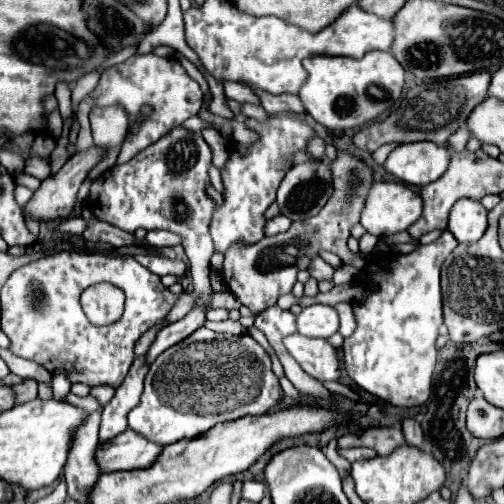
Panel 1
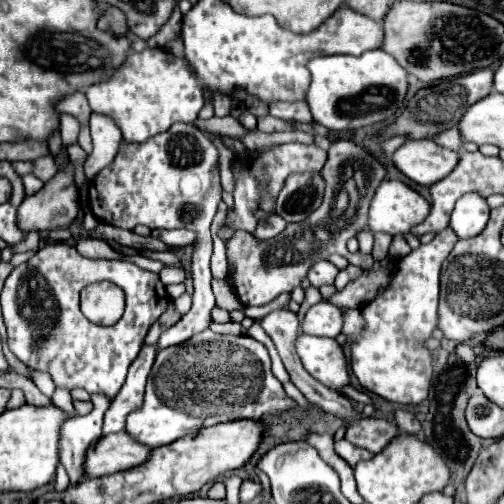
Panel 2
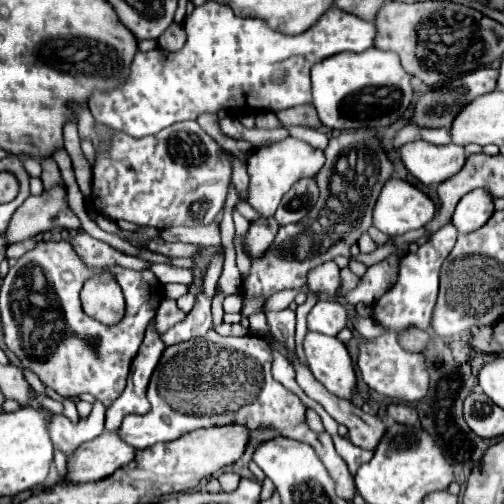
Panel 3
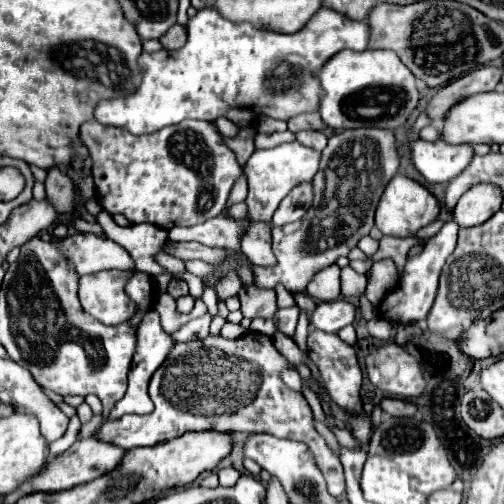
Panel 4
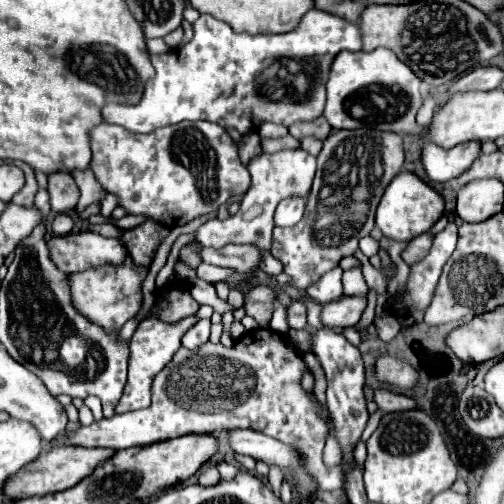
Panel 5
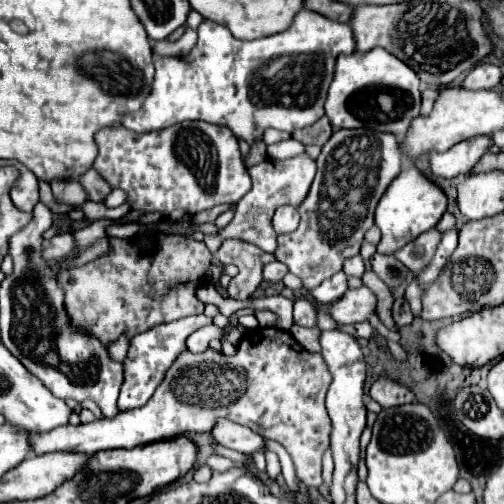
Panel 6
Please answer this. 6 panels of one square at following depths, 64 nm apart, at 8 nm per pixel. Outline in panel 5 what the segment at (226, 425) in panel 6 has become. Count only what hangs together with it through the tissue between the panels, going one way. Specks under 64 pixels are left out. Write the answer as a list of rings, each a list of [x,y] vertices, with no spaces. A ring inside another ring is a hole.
[[[244,428],[228,430],[228,438],[230,438],[232,450],[238,452],[238,454],[248,454],[252,458],[260,458],[268,466],[276,464],[276,466],[282,468],[284,474],[286,474],[286,468],[292,468],[294,476],[298,480],[300,496],[312,494],[312,492],[318,490],[316,482],[312,482],[312,478],[306,476],[306,472],[302,470],[300,454],[296,450],[288,448],[286,444],[280,444],[278,440],[272,440],[270,436],[264,436],[262,432],[244,430]]]

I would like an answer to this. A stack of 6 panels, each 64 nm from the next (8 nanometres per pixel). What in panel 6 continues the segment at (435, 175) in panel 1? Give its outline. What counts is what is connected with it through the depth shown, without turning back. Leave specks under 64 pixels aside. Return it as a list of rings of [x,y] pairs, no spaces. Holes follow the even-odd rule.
[[[474,136],[464,142],[458,142],[446,152],[432,152],[430,164],[432,172],[442,178],[454,178],[458,174],[468,174],[476,162],[486,154],[492,146],[492,138],[488,136]]]

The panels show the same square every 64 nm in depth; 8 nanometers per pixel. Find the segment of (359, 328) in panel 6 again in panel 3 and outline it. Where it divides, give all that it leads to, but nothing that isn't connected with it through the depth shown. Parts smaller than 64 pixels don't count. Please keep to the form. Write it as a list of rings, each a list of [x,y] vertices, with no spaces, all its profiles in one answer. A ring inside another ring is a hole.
[[[392,255],[370,266],[368,272],[362,276],[362,282],[358,284],[358,288],[346,294],[346,302],[374,304],[378,298],[382,298],[398,278],[399,262],[399,258]]]

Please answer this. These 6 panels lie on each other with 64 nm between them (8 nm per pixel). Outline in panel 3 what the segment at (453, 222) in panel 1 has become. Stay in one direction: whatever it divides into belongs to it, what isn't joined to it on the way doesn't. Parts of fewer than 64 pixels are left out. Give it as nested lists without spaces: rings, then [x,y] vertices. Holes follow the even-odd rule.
[[[476,188],[460,198],[452,216],[452,224],[460,234],[468,234],[474,232],[474,228],[482,228],[492,214],[494,214],[492,194],[486,188]]]

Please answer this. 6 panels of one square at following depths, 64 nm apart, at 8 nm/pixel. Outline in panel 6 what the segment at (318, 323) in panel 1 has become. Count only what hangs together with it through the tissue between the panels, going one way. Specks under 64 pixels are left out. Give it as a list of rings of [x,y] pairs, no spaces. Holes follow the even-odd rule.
[[[368,286],[350,288],[340,300],[330,306],[330,314],[340,324],[370,322],[372,327],[387,339],[400,340],[399,332],[388,330],[376,316],[376,294]]]

